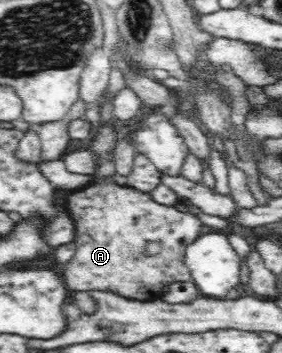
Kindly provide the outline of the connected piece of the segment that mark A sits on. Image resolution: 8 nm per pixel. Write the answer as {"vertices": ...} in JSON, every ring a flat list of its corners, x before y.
{"vertices":[[104,95,95,103,95,105,100,104,100,119,101,119,101,129,100,131,92,136,93,141,91,143,90,149,97,152,99,154,99,167,97,167,97,173,94,175,97,176,97,183,90,185,89,187,83,188,82,190,76,190,71,192,68,195,67,203,67,213,70,218,73,220,75,224,75,233,74,233,74,244,76,245,76,252,74,253,73,259,68,261,66,265,63,265,63,271,61,271,62,281,64,282,65,287,68,290,75,291,91,291,91,290,105,290,105,291,114,291,115,293,121,294,123,297,136,299,136,300,155,300,161,297,161,289,171,283,178,282,192,282,192,278,190,277,190,272,187,269,187,266,184,264,184,251,189,244,192,244,198,237,201,235,201,227,203,227,203,223,197,218,191,215,189,212,182,213,181,211,177,211,175,207,169,207,167,205,160,205,156,203,150,194,143,193,137,190,130,189,129,186,122,186,119,184,115,184,112,179,112,176,115,176,116,168,115,159,112,159,112,150,116,147,116,142,118,141,118,135,113,126,113,120,115,117,113,110,111,109,110,101,113,99,106,98]]}

